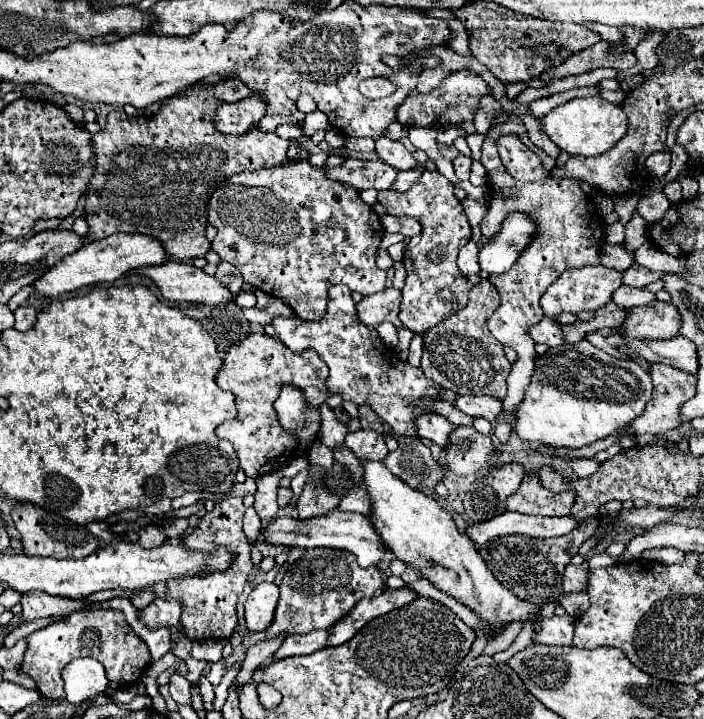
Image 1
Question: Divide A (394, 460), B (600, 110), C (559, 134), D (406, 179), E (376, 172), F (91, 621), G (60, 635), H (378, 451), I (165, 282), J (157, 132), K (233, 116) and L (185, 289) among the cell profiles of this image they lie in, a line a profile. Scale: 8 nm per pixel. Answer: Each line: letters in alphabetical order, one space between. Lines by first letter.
A
B C
D
E
F G
H
I L
J
K

